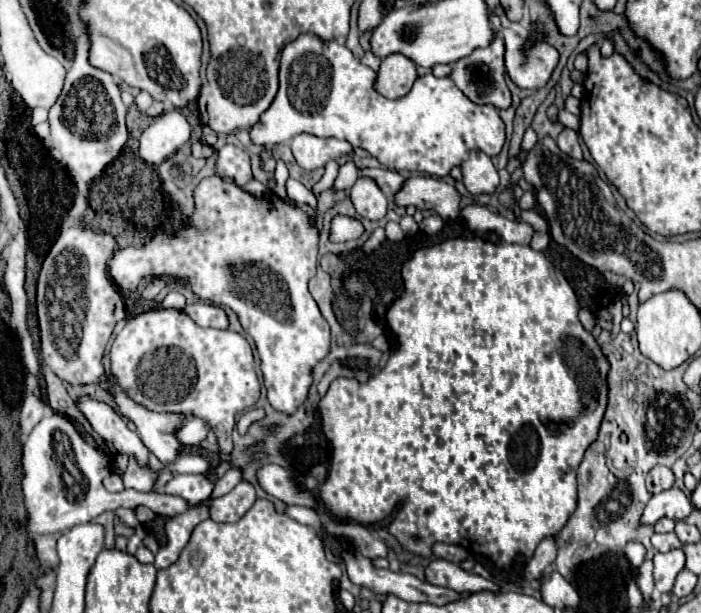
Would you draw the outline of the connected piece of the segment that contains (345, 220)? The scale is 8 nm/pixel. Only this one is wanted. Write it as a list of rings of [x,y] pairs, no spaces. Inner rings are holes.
[[[336,214],[332,218],[330,224],[330,242],[348,242],[348,240],[356,240],[364,234],[364,226],[360,220],[344,216],[344,214]]]

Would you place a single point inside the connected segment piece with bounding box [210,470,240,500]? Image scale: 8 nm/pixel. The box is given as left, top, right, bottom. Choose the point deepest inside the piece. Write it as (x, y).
(232, 477)

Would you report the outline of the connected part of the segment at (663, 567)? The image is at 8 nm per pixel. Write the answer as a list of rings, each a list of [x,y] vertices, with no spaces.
[[[670,550],[666,554],[658,552],[654,556],[654,582],[656,588],[662,594],[672,592],[672,584],[678,576],[678,572],[684,568],[684,552],[682,550]]]

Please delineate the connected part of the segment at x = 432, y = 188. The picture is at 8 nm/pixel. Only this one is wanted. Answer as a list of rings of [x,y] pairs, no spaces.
[[[430,176],[408,178],[400,192],[394,196],[396,204],[400,206],[416,206],[418,210],[434,210],[444,222],[456,220],[460,210],[460,194],[458,190],[440,180]]]

